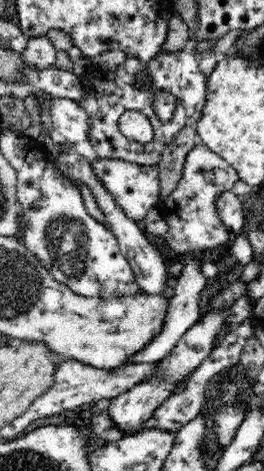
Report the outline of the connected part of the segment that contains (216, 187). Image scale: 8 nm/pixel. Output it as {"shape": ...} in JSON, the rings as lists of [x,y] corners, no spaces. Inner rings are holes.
{"shape":[[[203,143],[191,148],[185,156],[183,174],[177,188],[158,204],[162,218],[169,225],[161,239],[177,254],[223,246],[229,240],[231,230],[217,214],[215,202],[221,193],[231,191],[238,180],[236,170],[221,155],[215,154]]]}

